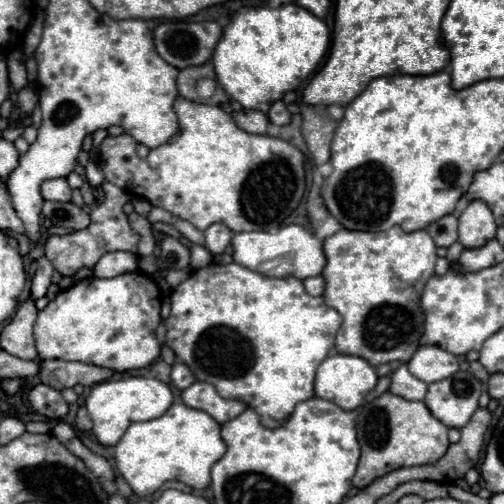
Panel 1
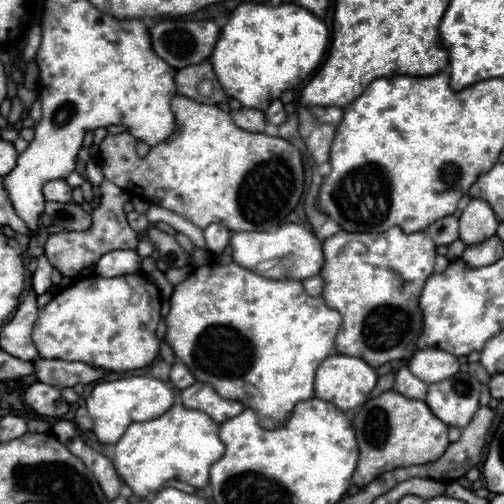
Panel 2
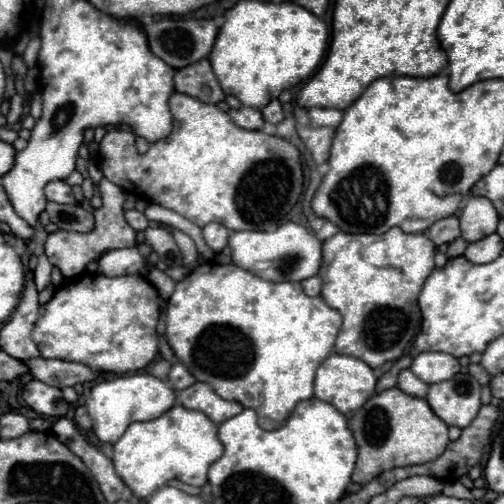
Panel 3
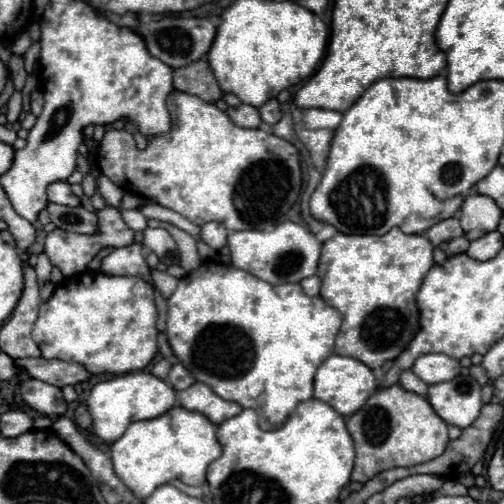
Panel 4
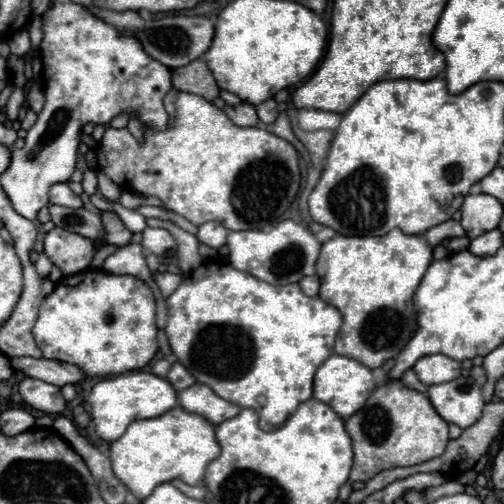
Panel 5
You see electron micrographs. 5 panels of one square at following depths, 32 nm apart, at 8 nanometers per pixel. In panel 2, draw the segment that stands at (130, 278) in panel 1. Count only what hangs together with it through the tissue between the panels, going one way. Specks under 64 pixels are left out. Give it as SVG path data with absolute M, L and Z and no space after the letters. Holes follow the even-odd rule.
M92 274L54 294L54 298L40 310L32 340L40 358L78 360L108 372L130 372L152 364L158 356L158 322L160 292L146 274L126 274L116 278Z

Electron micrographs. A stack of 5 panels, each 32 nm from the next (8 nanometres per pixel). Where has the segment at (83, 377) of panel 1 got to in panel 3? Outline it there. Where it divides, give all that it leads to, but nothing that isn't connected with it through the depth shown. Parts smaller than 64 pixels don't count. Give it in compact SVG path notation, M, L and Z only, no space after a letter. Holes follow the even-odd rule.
M32 358L32 360L24 360L24 364L28 366L28 372L32 374L32 378L46 382L50 386L56 386L56 388L84 384L98 376L88 366L78 364L78 362L66 362L66 360Z

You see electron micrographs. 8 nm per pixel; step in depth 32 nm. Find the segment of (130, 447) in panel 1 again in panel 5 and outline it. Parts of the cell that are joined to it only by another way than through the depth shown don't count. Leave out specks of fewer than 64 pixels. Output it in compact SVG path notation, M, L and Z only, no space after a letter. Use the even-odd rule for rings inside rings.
M180 406L158 418L134 420L128 430L110 446L110 458L114 458L114 476L124 482L140 500L144 500L158 484L170 482L174 478L186 484L200 484L206 466L216 456L220 456L220 446L216 444L214 426L202 416L190 414Z

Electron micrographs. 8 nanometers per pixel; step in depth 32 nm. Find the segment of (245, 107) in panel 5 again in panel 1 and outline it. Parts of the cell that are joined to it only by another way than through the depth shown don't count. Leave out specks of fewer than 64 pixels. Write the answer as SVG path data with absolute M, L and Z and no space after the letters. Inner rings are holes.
M240 110L232 114L236 124L250 132L250 134L266 134L266 126L268 126L268 116L264 112L256 112L256 110Z

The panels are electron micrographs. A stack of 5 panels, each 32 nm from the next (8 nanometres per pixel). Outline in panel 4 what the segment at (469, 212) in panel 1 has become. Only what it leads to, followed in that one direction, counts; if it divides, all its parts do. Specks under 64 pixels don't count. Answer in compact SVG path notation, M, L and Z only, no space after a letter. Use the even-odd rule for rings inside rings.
M484 194L466 196L466 200L462 204L460 224L462 224L462 230L468 240L476 240L476 238L496 230L500 218L502 218L502 212L490 196L484 196Z

